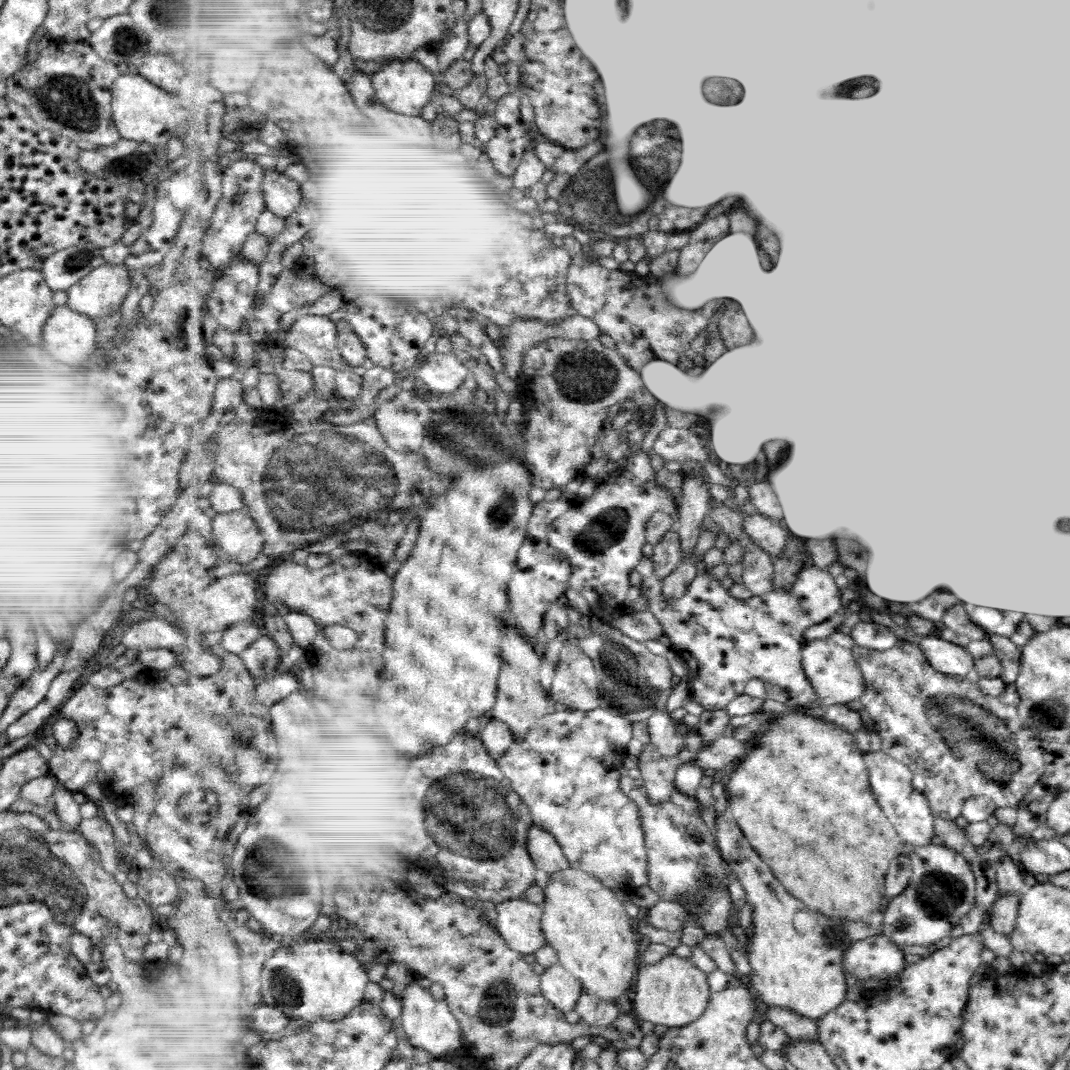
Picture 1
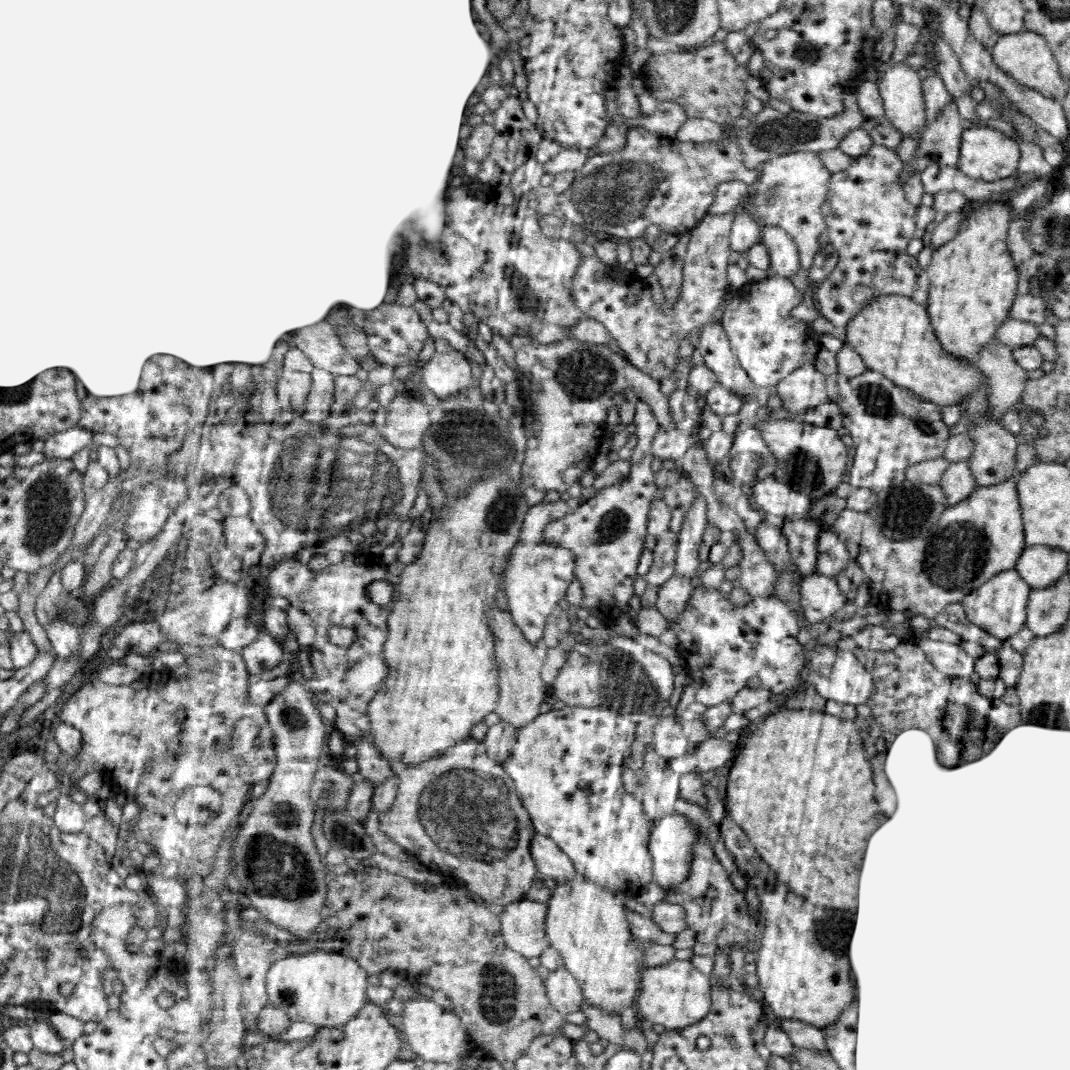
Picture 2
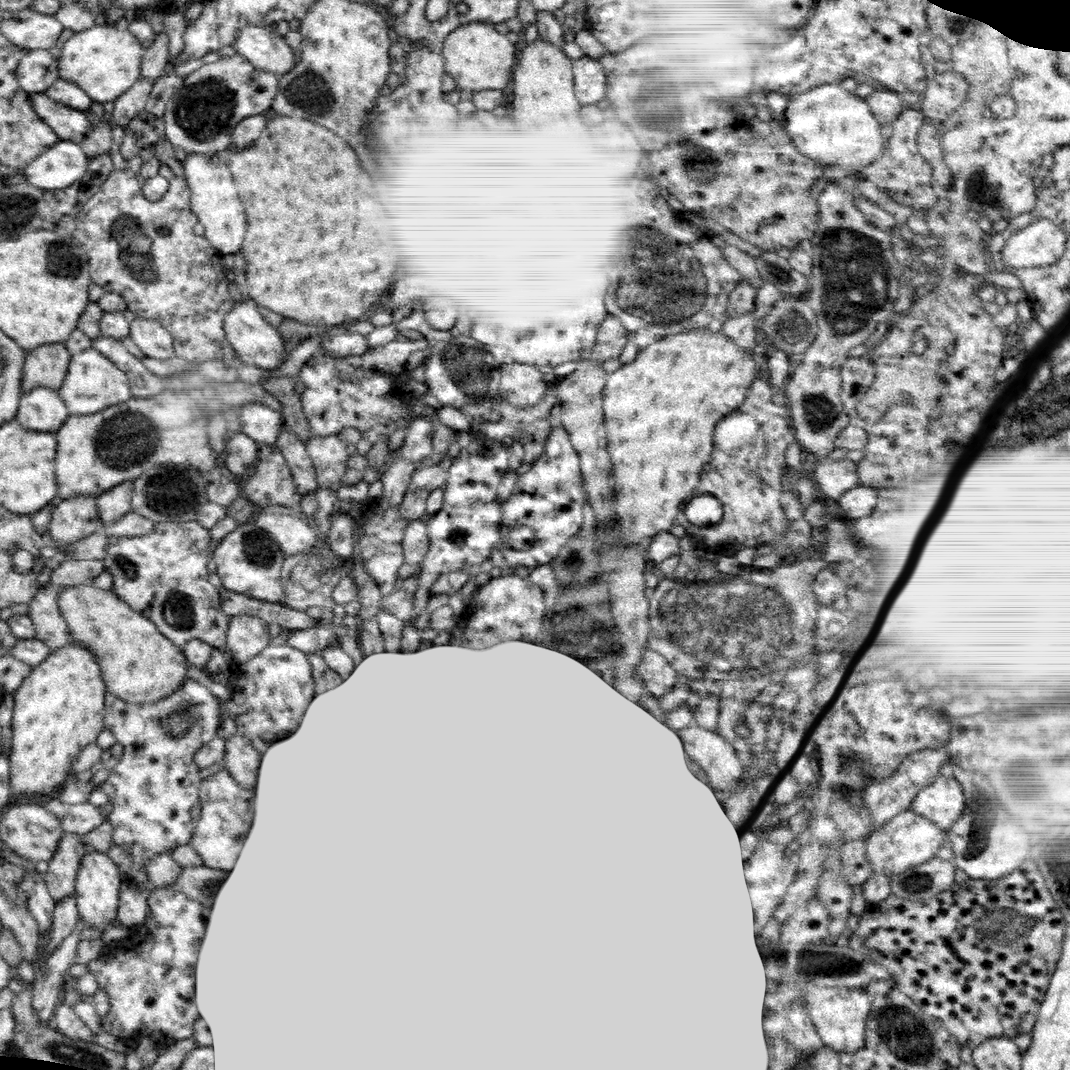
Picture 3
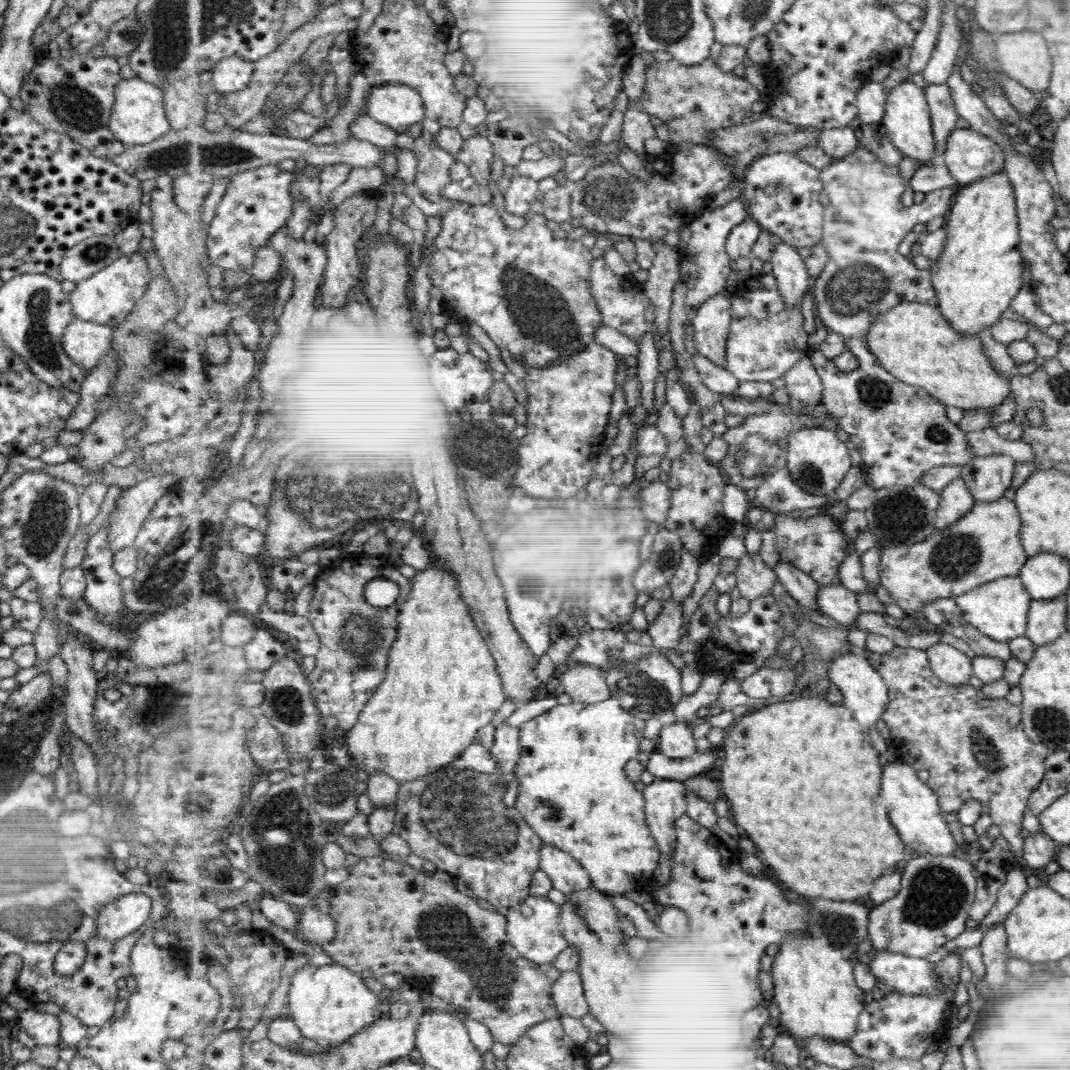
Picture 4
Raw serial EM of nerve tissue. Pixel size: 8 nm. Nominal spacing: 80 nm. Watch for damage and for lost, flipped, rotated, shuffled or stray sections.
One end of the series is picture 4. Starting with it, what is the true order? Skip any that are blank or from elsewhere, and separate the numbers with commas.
4, 3, 2, 1

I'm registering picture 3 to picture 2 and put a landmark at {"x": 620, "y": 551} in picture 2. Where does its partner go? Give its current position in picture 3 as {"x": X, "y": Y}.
{"x": 459, "y": 508}

